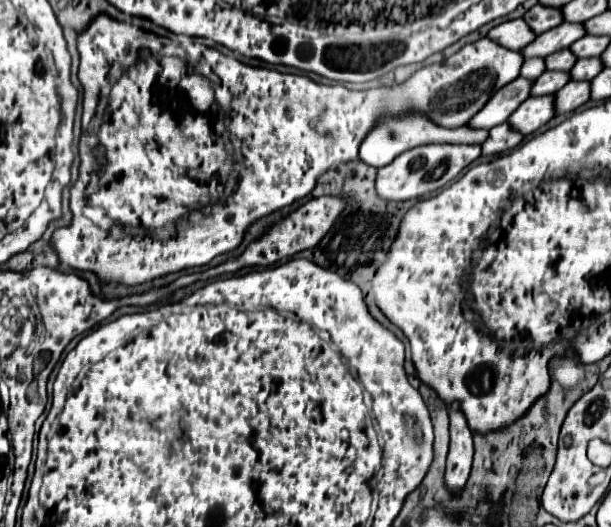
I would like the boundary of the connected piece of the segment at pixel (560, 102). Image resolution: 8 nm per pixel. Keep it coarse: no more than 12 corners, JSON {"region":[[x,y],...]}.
{"region":[[568,81],[554,95],[556,115],[588,101],[588,81]]}

